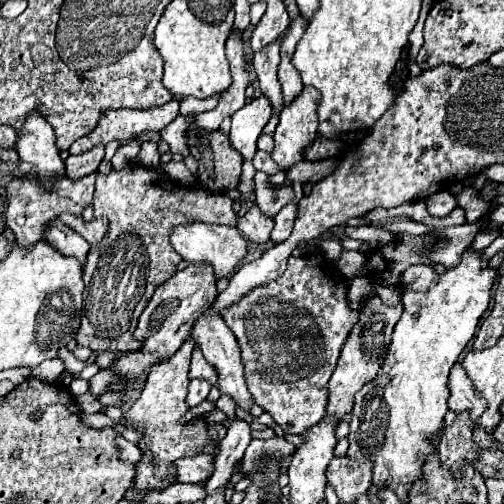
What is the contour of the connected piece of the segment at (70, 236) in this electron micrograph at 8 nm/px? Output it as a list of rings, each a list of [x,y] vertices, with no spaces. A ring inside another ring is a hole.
[[[55,220],[53,224],[49,224],[49,228],[45,230],[45,240],[53,244],[63,256],[77,258],[81,264],[85,264],[91,248],[85,238],[77,236],[77,232],[67,228],[61,220]]]

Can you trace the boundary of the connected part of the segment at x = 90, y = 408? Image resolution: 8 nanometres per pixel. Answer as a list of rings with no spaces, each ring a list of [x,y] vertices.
[[[87,392],[87,394],[83,394],[81,398],[77,398],[77,404],[79,404],[81,412],[99,412],[99,410],[101,410],[99,400],[95,400],[89,392]]]

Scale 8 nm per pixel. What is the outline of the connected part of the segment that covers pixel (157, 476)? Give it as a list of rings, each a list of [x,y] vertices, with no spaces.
[[[189,336],[171,358],[155,364],[147,376],[141,396],[125,414],[125,428],[141,432],[141,440],[137,444],[141,450],[141,460],[135,464],[137,480],[133,488],[165,488],[165,484],[173,484],[173,460],[199,454],[207,444],[211,444],[207,434],[209,424],[201,416],[185,424],[179,422],[189,412],[189,406],[185,404],[185,392],[189,386],[187,372],[193,346],[195,342]]]

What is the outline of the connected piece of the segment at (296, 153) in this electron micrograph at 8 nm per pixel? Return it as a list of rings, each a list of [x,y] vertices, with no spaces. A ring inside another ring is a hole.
[[[303,88],[301,96],[279,114],[279,124],[273,134],[275,148],[273,162],[287,172],[287,168],[305,160],[305,148],[317,138],[317,104],[319,92]]]

